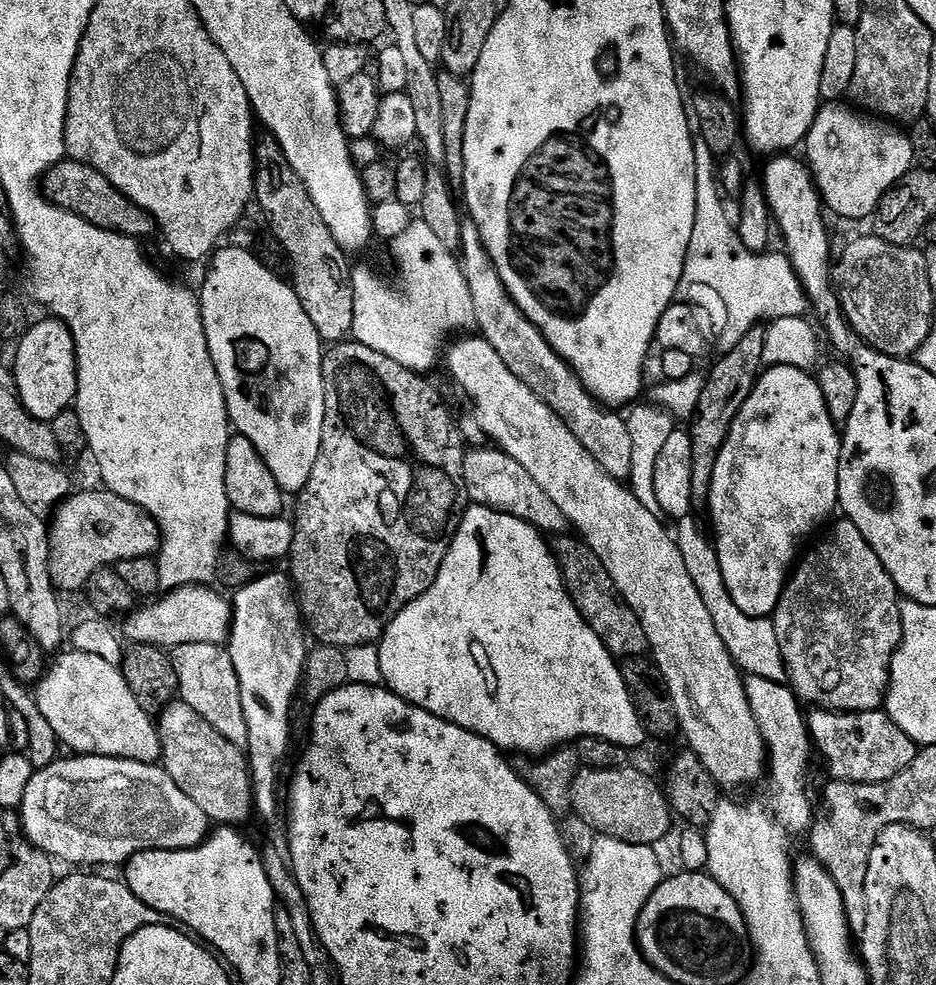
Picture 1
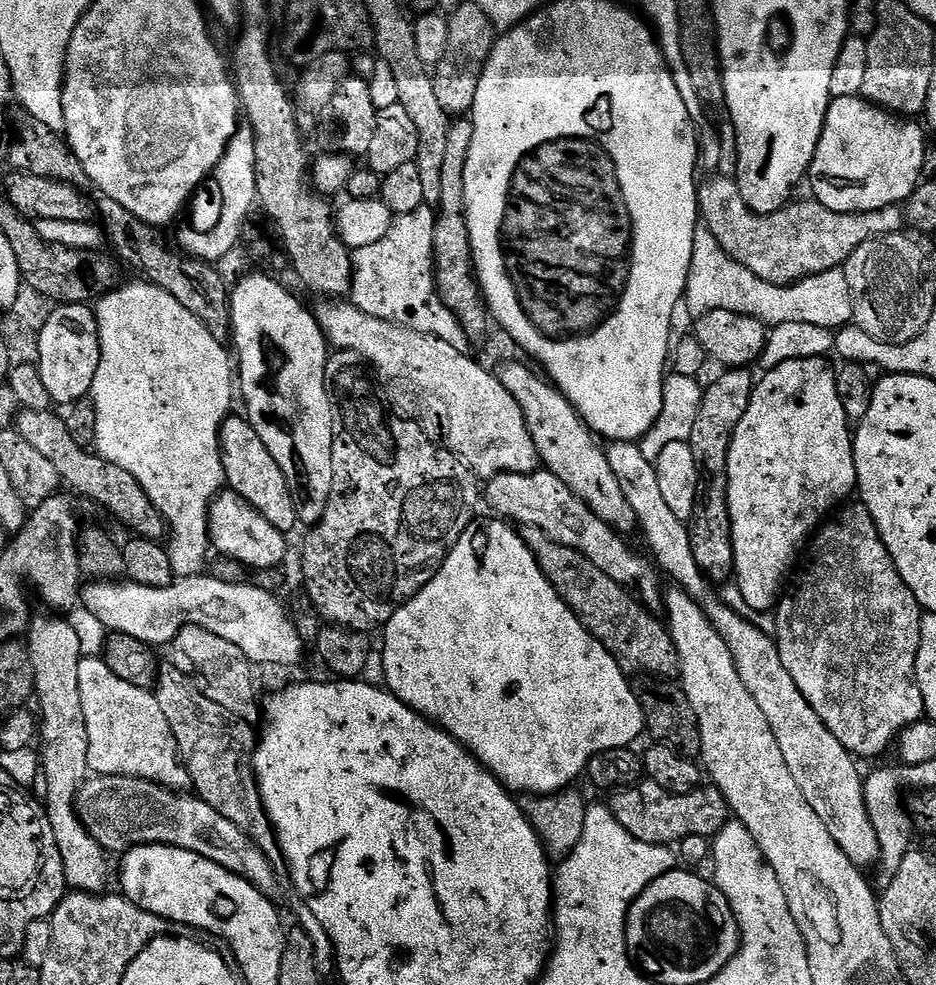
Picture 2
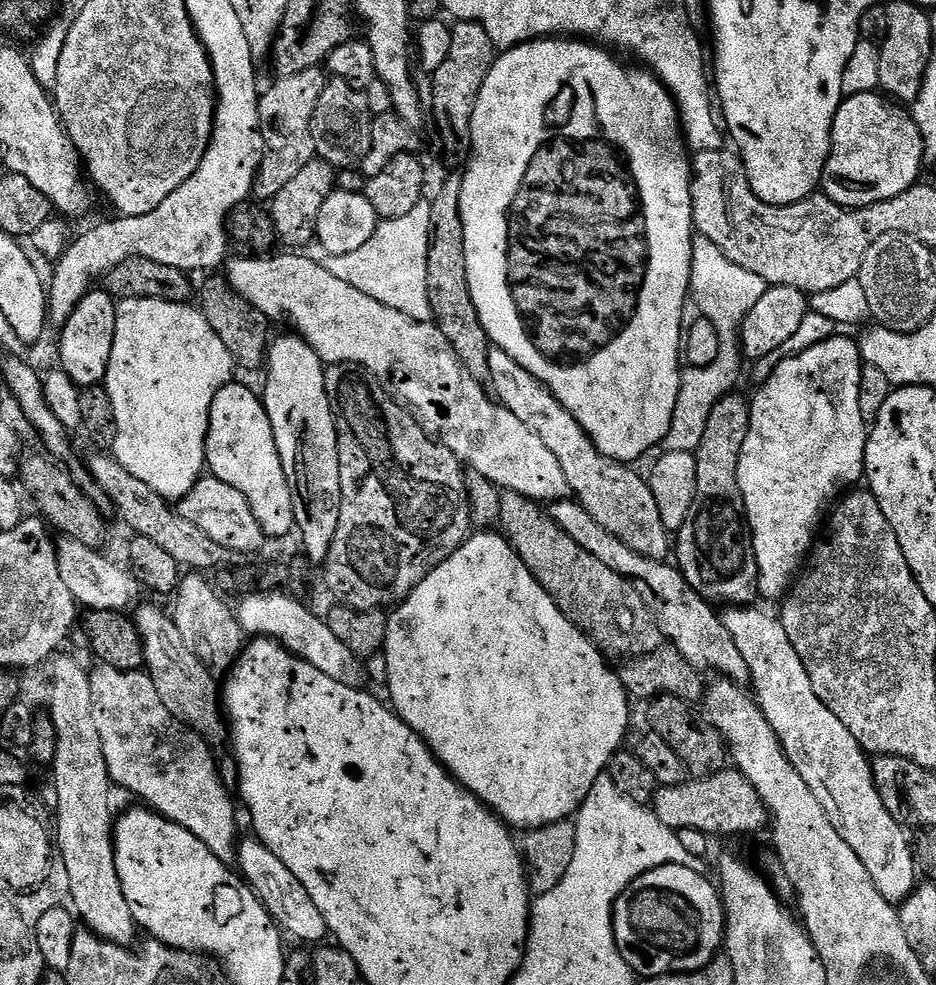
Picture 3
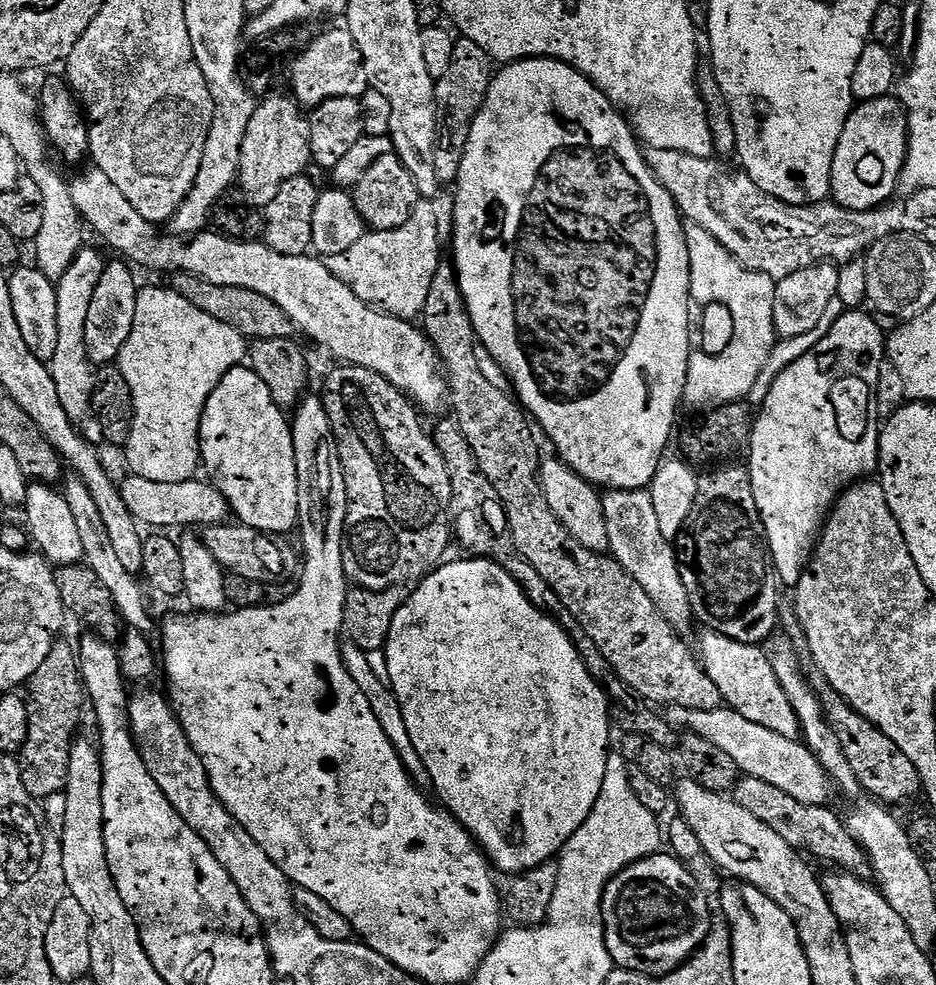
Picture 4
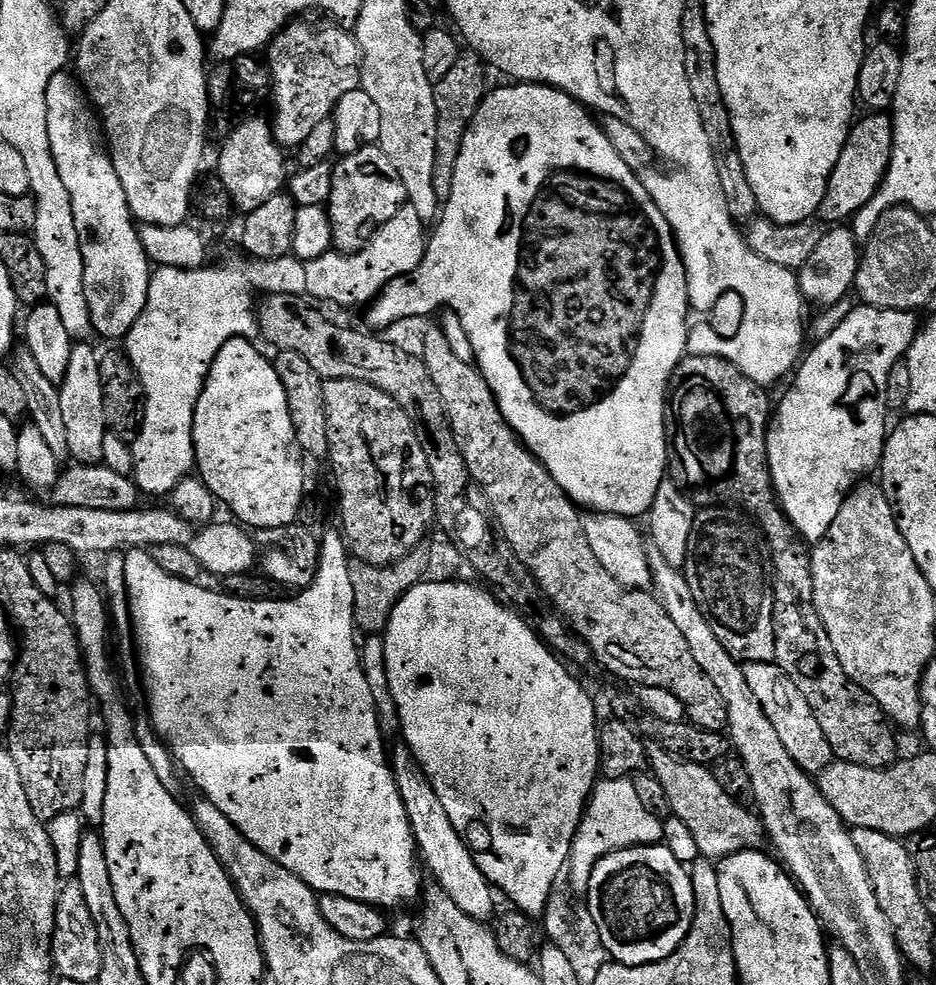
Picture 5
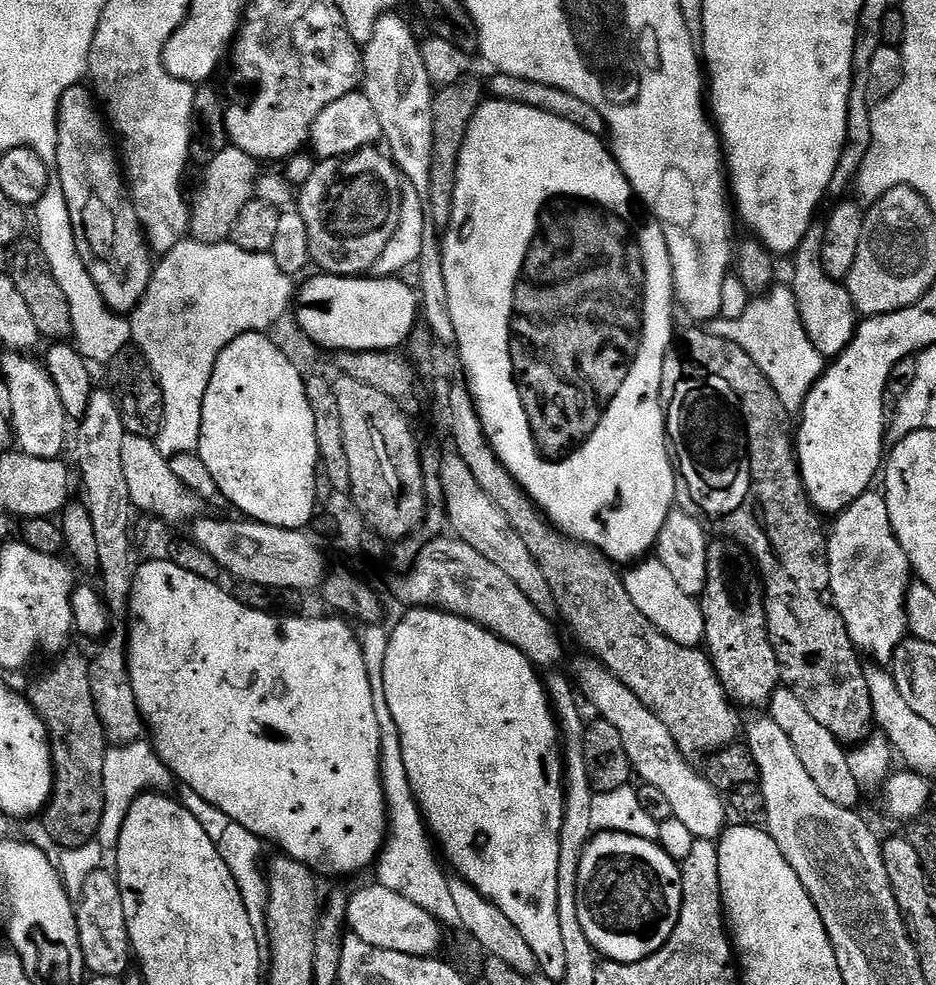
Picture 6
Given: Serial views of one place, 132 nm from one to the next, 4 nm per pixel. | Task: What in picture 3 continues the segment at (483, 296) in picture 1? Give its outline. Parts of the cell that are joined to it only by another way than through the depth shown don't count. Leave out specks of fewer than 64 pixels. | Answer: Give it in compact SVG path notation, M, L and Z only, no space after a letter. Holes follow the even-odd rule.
M732 606L720 617L722 626L726 626L726 630L730 632L749 667L750 688L754 698L760 705L762 714L770 722L774 734L780 739L794 770L802 774L802 782L806 782L814 798L822 802L822 810L826 810L826 818L830 818L834 830L842 834L846 846L850 846L850 850L858 854L862 866L866 866L866 874L870 874L878 894L882 894L882 898L886 898L894 906L899 906L918 883L918 865L909 833L898 822L894 822L894 818L890 818L890 810L882 806L882 798L878 798L878 790L874 786L869 753L864 751L854 734L850 734L850 730L846 730L842 722L838 722L837 716L829 710L826 702L822 702L822 698L814 694L810 674L806 674L806 666L802 666L802 658L798 658L798 650L794 650L782 622L773 613L771 616L758 609L756 606Z

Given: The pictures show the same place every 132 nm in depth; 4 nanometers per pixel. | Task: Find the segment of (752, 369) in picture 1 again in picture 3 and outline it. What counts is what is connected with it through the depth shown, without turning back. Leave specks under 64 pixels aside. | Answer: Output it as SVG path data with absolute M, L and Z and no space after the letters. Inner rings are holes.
M729 394L706 418L702 442L695 450L696 493L690 514L674 540L674 560L686 582L713 606L752 606L757 603L758 562L738 486L738 462L750 430L749 397Z

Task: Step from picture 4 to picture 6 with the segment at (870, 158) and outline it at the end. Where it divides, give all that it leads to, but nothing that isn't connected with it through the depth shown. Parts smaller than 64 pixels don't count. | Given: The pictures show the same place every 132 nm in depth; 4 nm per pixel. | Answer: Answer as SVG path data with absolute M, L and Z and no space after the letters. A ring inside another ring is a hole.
M813 226L808 229L794 253L796 269L792 272L790 287L796 295L796 305L810 342L814 342L816 349L825 358L835 358L844 352L851 342L852 335L856 332L858 313L847 287L841 281L834 280L822 266L823 241L823 227Z

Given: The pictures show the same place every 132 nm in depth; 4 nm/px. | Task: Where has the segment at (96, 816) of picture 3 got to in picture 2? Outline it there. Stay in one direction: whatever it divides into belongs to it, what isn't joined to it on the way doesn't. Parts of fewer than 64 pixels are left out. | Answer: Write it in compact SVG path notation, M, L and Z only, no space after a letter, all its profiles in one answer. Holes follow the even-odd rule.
M40 616L37 620L35 617L26 633L30 666L34 666L36 675L34 696L37 701L40 699L38 716L42 723L38 728L38 755L42 784L48 787L46 807L50 826L56 831L67 887L77 892L100 894L105 891L104 883L108 880L109 857L76 815L76 793L90 776L88 735L82 714L82 696L78 694L78 666L82 659L80 636L74 625L52 616Z

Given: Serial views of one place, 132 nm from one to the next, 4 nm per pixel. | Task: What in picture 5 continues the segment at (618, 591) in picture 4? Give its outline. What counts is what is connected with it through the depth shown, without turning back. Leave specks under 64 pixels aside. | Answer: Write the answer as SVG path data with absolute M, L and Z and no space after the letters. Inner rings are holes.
M432 332L425 338L422 359L426 370L430 370L430 378L434 378L434 386L438 386L438 394L442 394L442 402L446 402L450 426L454 430L454 442L458 442L458 450L468 467L471 483L481 488L479 491L487 507L490 512L492 508L496 515L499 535L502 540L504 535L508 543L505 545L532 571L532 577L544 592L547 603L563 616L565 624L580 639L588 643L593 657L598 664L600 660L602 667L629 680L632 686L670 690L670 694L674 694L674 698L684 704L687 719L691 723L697 728L705 728L707 732L720 732L728 723L727 708L718 694L718 686L714 686L708 673L702 670L702 666L698 666L686 638L682 638L682 630L674 626L668 611L651 591L623 588L610 574L610 570L606 570L606 566L594 558L594 550L590 550L588 539L584 537L582 516L577 505L568 499L543 462L524 445L516 431L506 422L483 371L475 363L467 364L440 332Z

